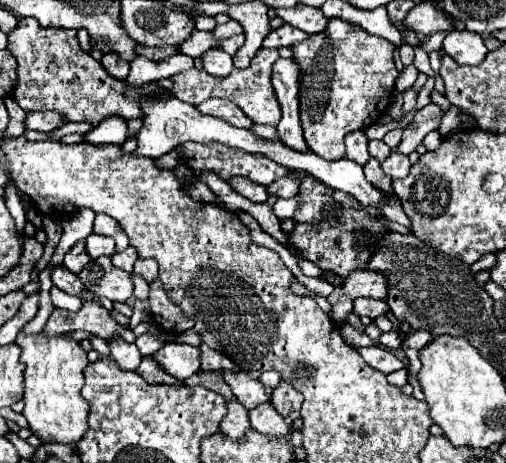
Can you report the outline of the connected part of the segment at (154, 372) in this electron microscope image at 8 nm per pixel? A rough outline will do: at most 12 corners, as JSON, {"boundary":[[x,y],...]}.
{"boundary":[[145,356],[137,372],[149,384],[184,384],[165,374],[151,356]]}

